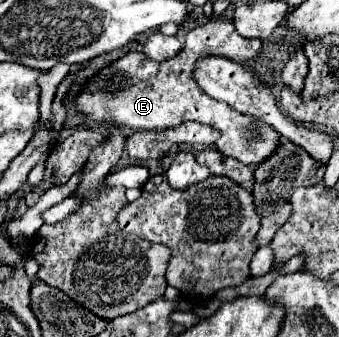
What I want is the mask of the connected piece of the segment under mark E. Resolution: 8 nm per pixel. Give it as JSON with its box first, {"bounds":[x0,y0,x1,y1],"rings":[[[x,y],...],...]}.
{"bounds":[76,17,282,167],"rings":[[[224,17],[212,19],[204,25],[190,29],[184,47],[176,53],[176,57],[164,63],[152,61],[144,53],[128,53],[122,59],[114,61],[84,87],[84,91],[76,99],[76,105],[98,123],[104,121],[106,125],[120,125],[134,131],[160,131],[175,128],[186,121],[212,125],[220,131],[220,137],[214,141],[214,147],[224,157],[232,157],[236,161],[242,161],[244,165],[256,167],[278,149],[282,141],[280,133],[276,133],[272,125],[260,121],[258,117],[242,115],[230,105],[208,97],[204,91],[200,91],[196,79],[192,77],[192,71],[196,61],[202,57],[216,55],[242,63],[256,59],[260,49],[262,43],[258,39],[240,37],[232,21]]]}

